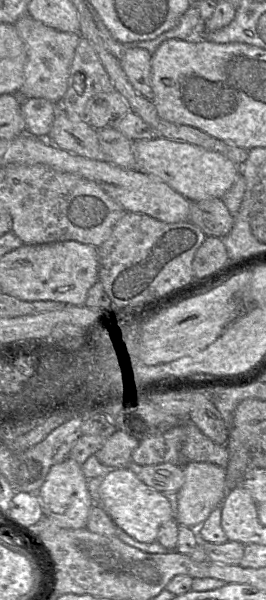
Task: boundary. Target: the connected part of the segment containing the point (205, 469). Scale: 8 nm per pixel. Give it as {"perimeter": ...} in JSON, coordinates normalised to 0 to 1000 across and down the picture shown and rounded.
{"perimeter":[[[711,770],[684,775],[692,805],[665,820],[662,867],[677,877],[744,882],[789,855],[831,843],[850,818],[850,783],[797,772]]]}

